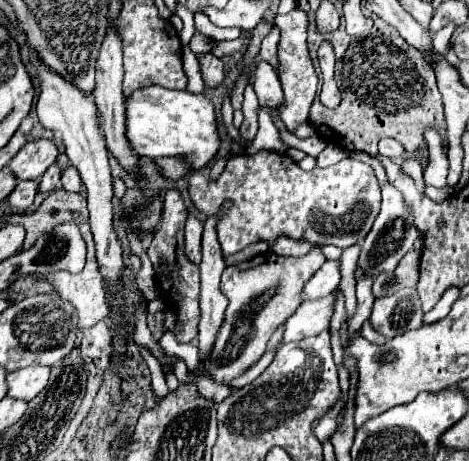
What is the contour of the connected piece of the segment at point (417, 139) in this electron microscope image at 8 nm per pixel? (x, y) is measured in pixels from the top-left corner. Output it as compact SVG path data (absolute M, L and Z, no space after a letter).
M371 17L373 19L373 29L369 35L363 37L349 37L345 33L345 23L341 19L341 27L333 33L311 33L307 37L307 45L309 45L309 53L311 59L317 65L317 49L321 45L321 41L329 41L333 45L335 51L335 81L337 87L341 91L341 105L337 109L327 109L321 105L321 101L315 97L311 109L309 109L309 121L311 125L317 129L317 133L321 133L321 137L327 139L327 143L343 147L347 151L365 151L369 155L377 155L377 143L383 137L393 137L397 139L405 151L415 151L417 147L425 145L425 129L427 125L439 125L439 129L443 129L443 137L445 137L445 119L443 119L443 109L441 109L441 101L439 101L439 91L437 87L431 85L431 67L427 65L427 61L423 61L423 55L407 45L407 41L403 37L399 37L399 33L395 33L395 29L391 25L387 25L383 19L379 17Z

